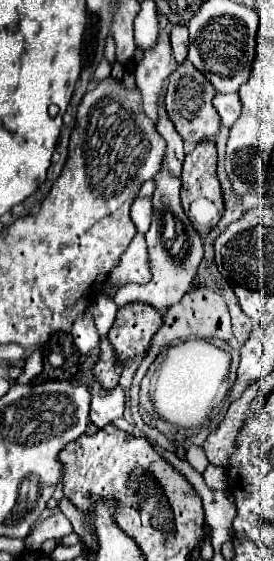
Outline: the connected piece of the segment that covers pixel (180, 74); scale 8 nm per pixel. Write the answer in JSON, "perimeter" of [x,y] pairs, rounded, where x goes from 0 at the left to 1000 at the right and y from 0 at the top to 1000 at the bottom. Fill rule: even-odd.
{"perimeter":[[[686,107],[642,121],[628,139],[613,139],[599,185],[606,185],[613,210],[628,214],[642,235],[672,250],[679,271],[701,271],[715,264],[715,257],[730,257],[737,250],[781,250],[803,232],[803,207],[796,207],[788,193],[774,189],[781,168],[788,168],[781,153]]]}

